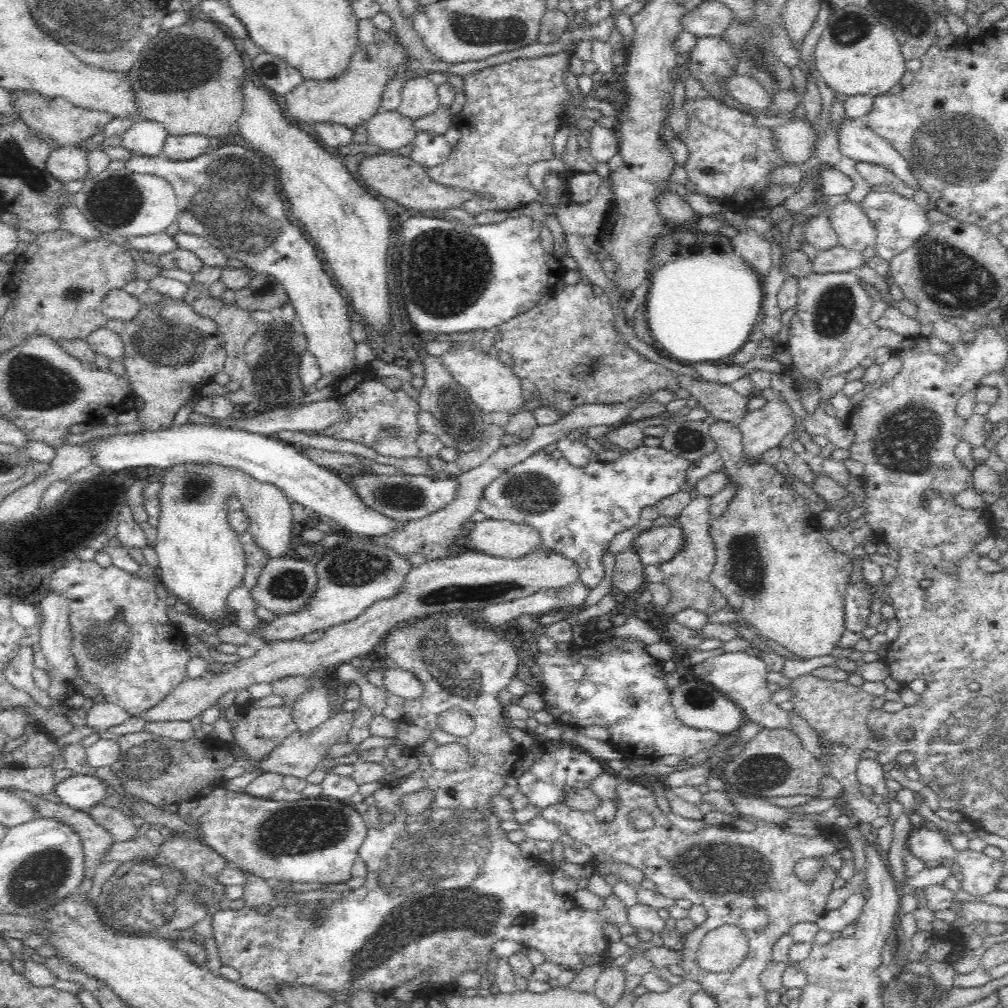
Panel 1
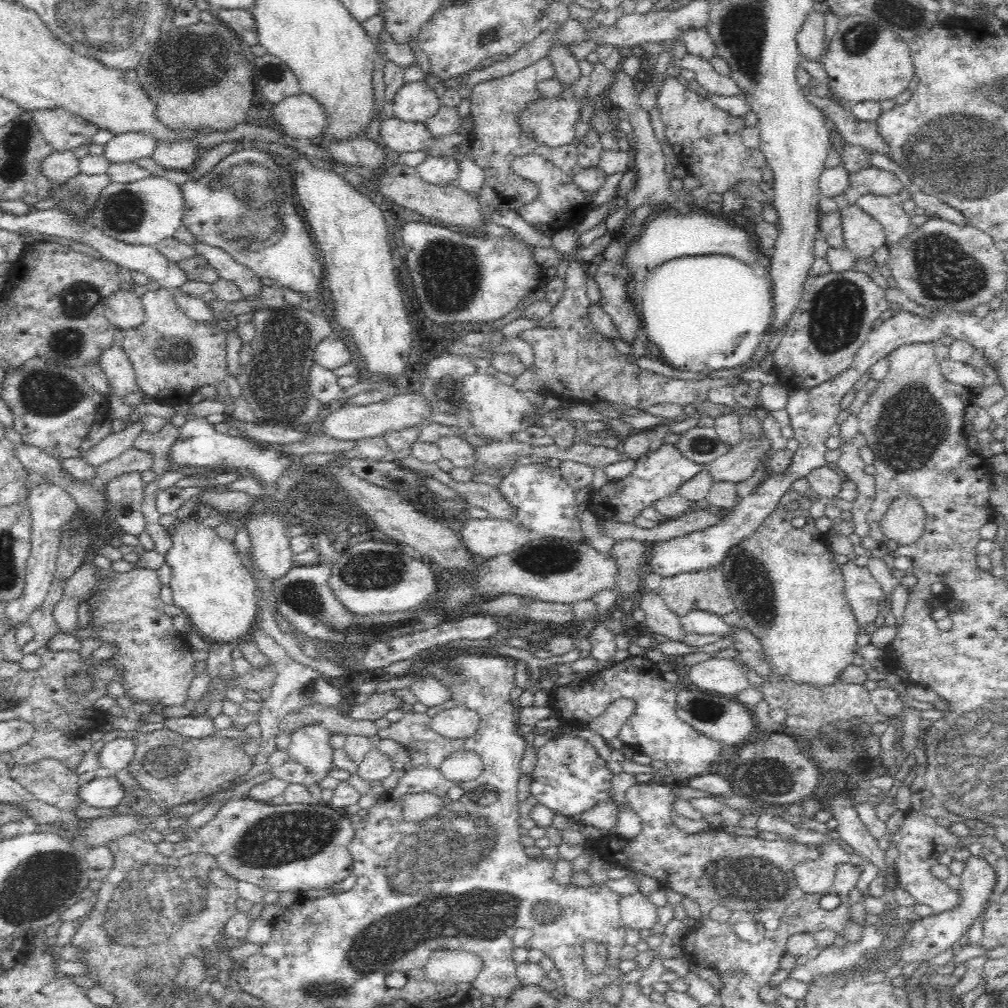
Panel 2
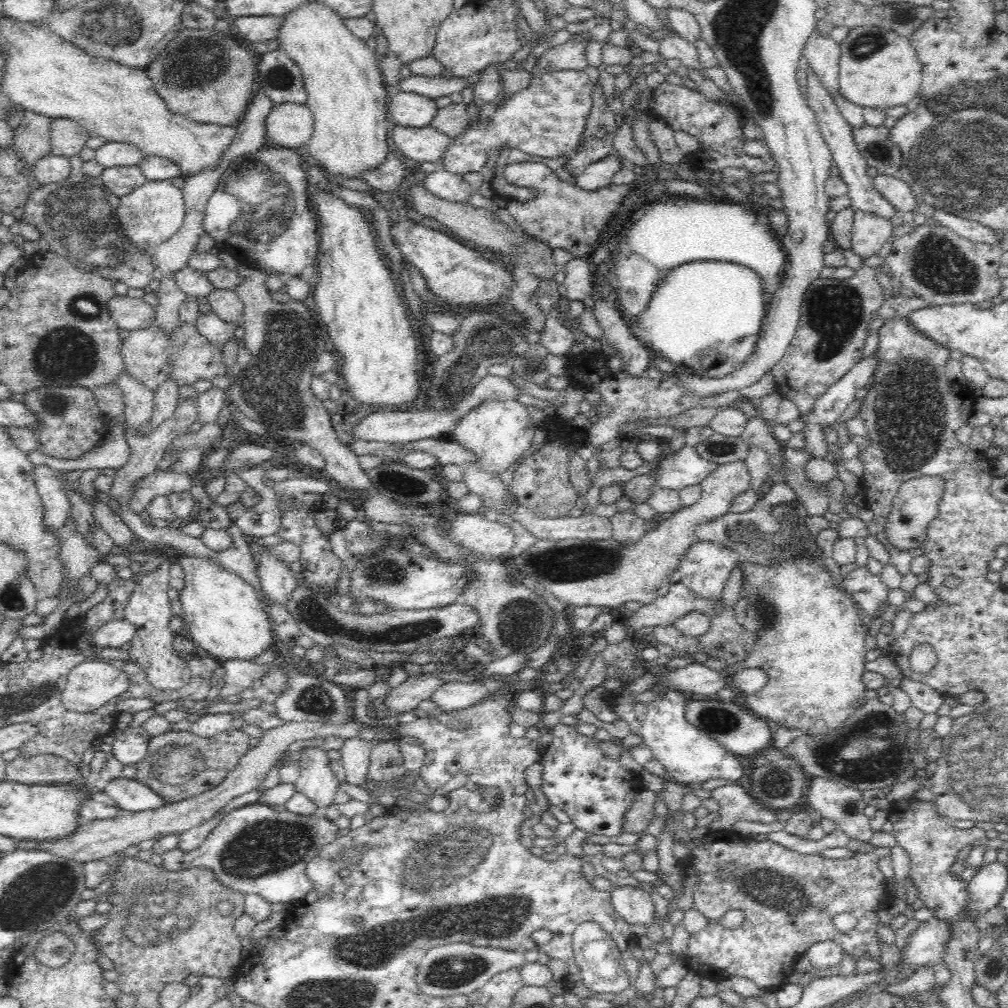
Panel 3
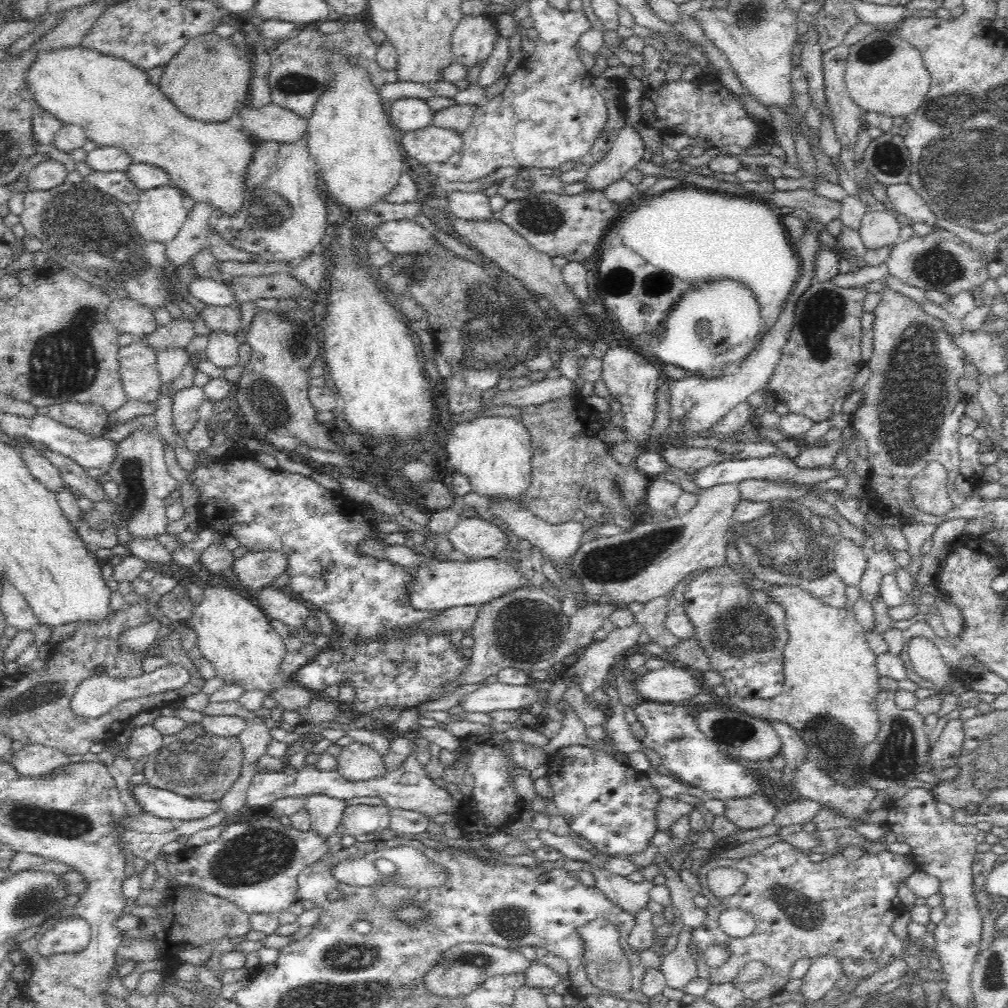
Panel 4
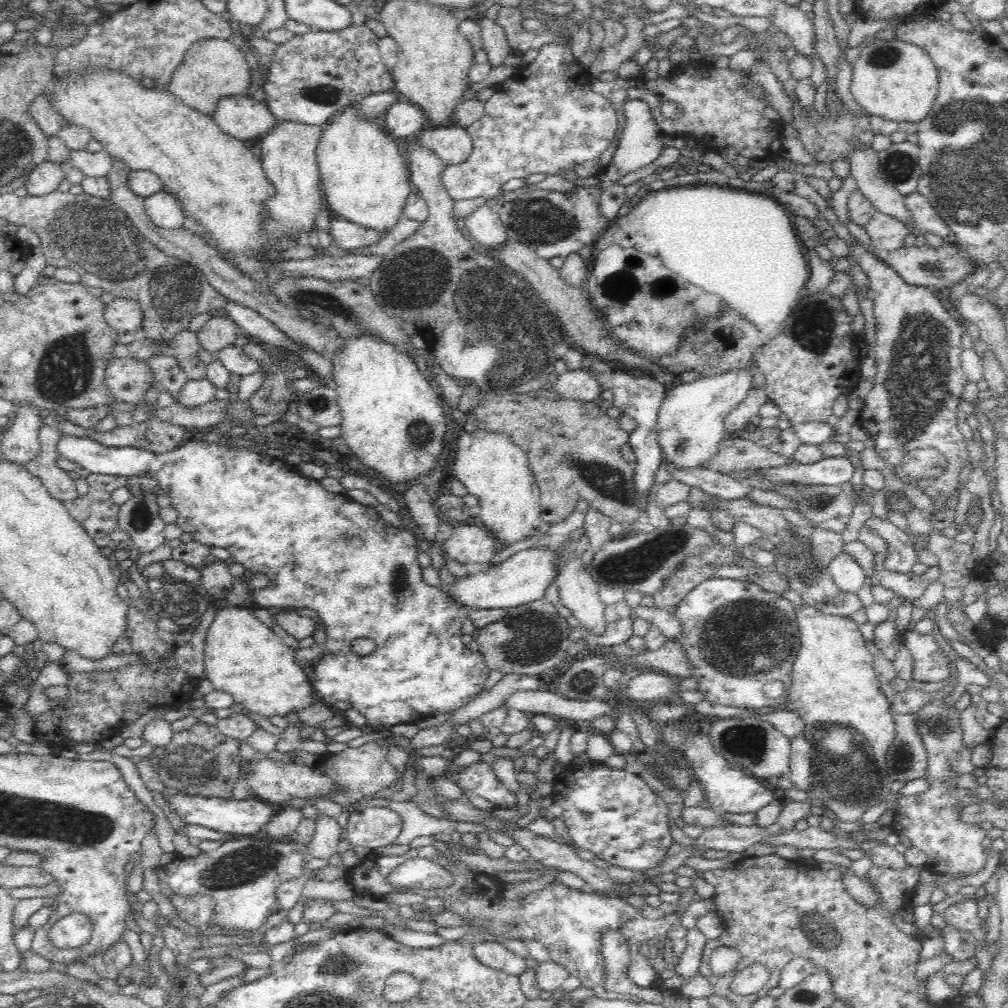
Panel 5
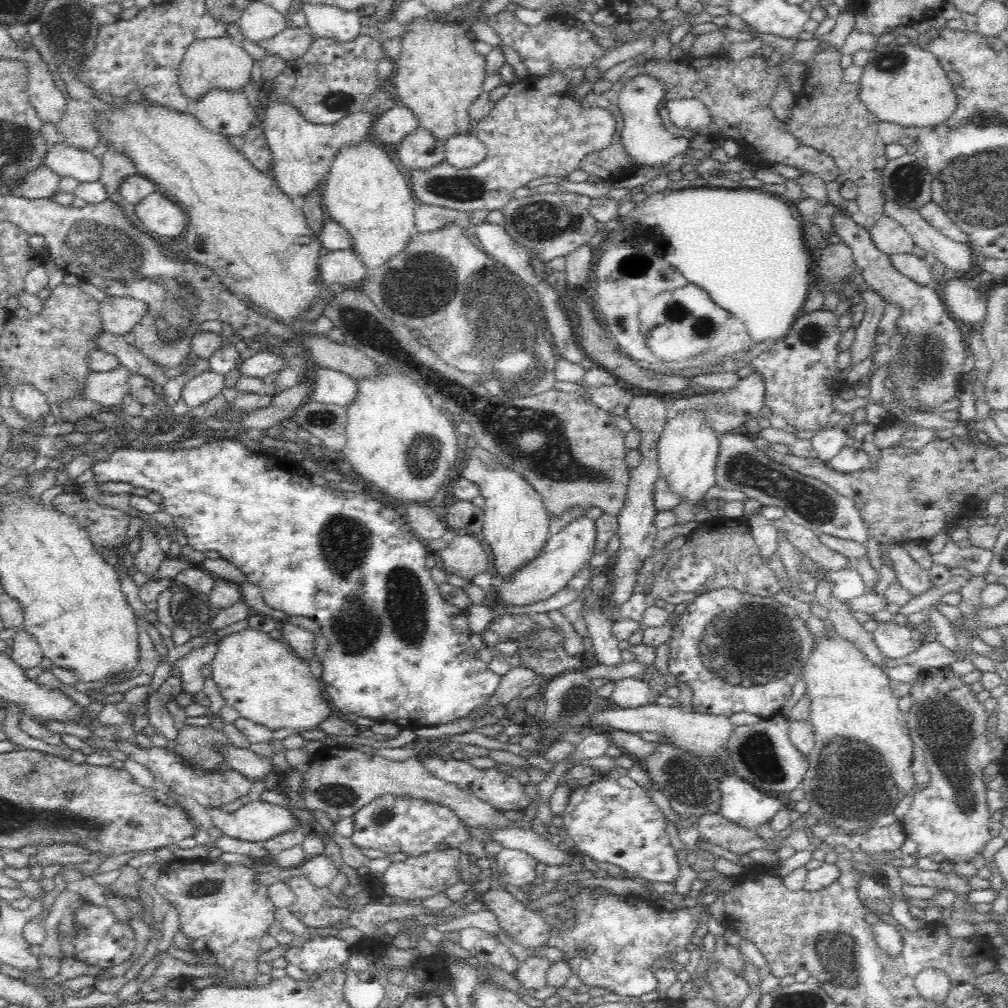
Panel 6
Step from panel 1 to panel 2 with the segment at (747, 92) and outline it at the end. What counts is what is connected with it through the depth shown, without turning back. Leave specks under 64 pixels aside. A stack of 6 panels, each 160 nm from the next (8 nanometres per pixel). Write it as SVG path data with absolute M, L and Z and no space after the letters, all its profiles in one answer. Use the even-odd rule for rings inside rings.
M690 53L678 60L677 66L695 72L698 84L708 91L709 95L720 95L744 98L744 92L730 75L722 75L714 70L712 63L705 62Z

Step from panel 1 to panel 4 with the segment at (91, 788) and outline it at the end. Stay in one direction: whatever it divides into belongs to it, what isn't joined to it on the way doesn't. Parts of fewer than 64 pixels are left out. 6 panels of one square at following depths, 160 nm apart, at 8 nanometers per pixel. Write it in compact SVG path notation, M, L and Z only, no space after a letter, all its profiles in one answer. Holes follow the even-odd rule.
M132 784L130 794L148 815L176 822L206 818L218 810L218 802L214 803L212 799L208 801L192 799L150 785Z

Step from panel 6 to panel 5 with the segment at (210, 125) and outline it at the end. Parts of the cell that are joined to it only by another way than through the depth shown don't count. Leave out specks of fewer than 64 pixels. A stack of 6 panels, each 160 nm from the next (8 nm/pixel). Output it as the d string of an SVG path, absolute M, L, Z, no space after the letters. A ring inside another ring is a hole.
M250 93L222 100L211 116L216 119L216 123L220 125L222 131L245 142L249 139L258 142L259 139L270 135L270 132L281 122L281 120L272 113L272 109L268 109L265 101L256 102L250 96Z

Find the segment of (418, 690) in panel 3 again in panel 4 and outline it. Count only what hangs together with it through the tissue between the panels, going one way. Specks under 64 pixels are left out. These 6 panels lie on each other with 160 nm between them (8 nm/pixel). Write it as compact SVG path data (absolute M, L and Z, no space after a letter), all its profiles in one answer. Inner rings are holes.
M528 582L478 607L475 623L469 631L474 639L472 656L455 678L455 684L460 687L483 684L501 668L520 668L530 674L534 663L548 660L556 652L569 627L569 618L562 612L561 602Z

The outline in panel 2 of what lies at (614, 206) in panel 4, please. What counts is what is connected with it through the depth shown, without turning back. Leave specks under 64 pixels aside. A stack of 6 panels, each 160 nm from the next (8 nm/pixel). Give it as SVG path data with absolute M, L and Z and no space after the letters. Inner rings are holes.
M529 154L516 158L516 160L512 162L512 169L514 169L514 172L516 172L518 176L534 182L538 189L538 194L534 202L525 204L515 211L518 212L530 226L534 226L534 224L547 225L556 233L560 229L574 227L575 224L583 220L589 210L608 204L610 200L615 198L615 188L621 177L621 172L607 174L600 190L586 200L580 192L580 189L574 184L573 177L567 176L562 169L554 166L551 161L539 154Z

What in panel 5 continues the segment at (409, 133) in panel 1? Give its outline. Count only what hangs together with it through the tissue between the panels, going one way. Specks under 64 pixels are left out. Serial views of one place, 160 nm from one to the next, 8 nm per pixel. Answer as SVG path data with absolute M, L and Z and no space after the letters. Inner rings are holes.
M427 125L416 133L415 146L433 152L445 166L459 163L470 156L472 139L462 127Z

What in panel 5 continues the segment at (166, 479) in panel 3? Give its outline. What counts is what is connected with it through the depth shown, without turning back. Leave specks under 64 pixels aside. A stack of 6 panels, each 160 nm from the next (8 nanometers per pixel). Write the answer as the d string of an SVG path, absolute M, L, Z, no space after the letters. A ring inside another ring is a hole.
M146 471L143 475L128 475L124 479L125 487L128 489L129 497L126 502L119 505L118 524L120 528L130 535L130 544L139 550L140 554L148 554L158 546L164 544L164 526L160 516L160 506L158 506L158 496L160 496L160 483L156 473Z

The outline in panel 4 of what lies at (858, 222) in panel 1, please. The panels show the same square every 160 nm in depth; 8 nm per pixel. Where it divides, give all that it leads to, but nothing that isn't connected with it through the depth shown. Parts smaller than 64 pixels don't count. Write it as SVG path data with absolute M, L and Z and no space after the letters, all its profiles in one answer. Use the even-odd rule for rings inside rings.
M868 208L857 231L867 250L878 250L894 246L900 241L899 231L902 225L899 215L893 214L890 210Z

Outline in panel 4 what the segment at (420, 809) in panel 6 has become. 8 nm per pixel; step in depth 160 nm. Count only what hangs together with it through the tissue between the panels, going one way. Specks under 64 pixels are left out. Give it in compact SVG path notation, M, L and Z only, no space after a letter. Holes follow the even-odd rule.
M347 806L344 810L341 824L344 833L356 840L366 840L367 834L383 832L390 826L390 811L383 806Z

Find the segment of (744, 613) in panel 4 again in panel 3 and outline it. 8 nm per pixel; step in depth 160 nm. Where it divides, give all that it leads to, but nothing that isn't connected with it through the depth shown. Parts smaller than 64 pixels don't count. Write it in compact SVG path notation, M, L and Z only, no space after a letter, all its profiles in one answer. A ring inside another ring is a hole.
M697 540L689 544L675 569L671 570L670 582L680 581L698 596L722 599L721 592L724 590L724 584L731 576L736 564L739 564L739 560L738 551L732 545L724 545L724 543L716 543L716 541L711 540Z

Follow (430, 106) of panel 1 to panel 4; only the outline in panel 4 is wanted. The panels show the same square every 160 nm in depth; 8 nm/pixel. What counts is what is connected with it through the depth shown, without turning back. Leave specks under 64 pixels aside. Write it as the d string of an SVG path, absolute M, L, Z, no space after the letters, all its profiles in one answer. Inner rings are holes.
M400 98L389 105L388 118L395 129L405 133L430 126L434 114L424 99Z

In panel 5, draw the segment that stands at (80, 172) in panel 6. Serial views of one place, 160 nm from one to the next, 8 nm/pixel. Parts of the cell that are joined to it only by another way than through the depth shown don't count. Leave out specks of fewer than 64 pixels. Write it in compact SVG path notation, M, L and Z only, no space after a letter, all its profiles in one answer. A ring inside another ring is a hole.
M86 149L70 150L70 158L68 158L64 168L78 168L85 177L100 178L112 170L115 159L115 156L106 150L94 153L88 152Z

